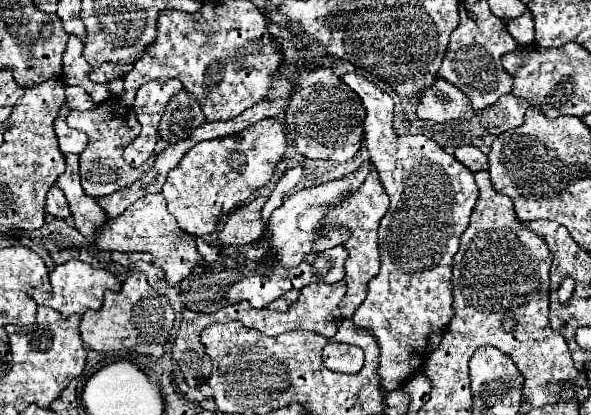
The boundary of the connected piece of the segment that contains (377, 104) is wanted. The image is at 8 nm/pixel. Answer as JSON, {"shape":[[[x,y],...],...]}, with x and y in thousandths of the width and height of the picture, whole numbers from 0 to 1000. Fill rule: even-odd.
{"shape":[[[587,176],[577,190],[618,253],[618,349],[662,480],[641,542],[645,653],[631,677],[624,677],[621,720],[601,749],[597,773],[604,788],[624,793],[635,807],[645,841],[638,899],[648,913],[648,933],[668,942],[699,904],[716,894],[726,802],[753,793],[766,764],[766,614],[773,610],[777,576],[794,542],[810,460],[800,417],[766,373],[753,369],[733,335],[719,325],[668,325],[662,306],[662,229],[601,176]]]}

